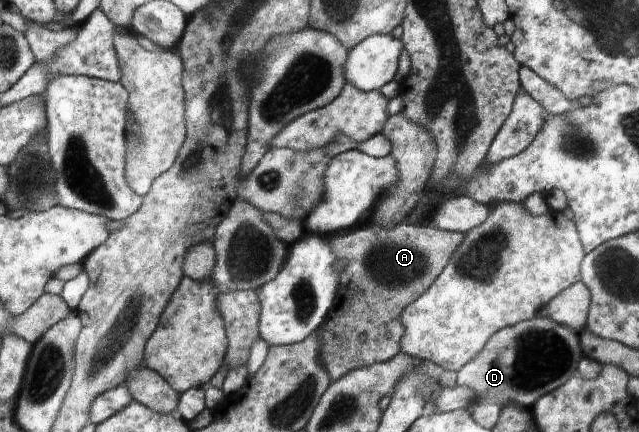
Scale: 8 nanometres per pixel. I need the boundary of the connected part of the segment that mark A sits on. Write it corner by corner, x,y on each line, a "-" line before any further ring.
405,222
393,225
390,229
356,225
349,231
326,236
328,242
332,244
332,250
340,256
340,262
344,264
343,276
341,276
344,288
337,294
327,320
318,329
321,333
319,354
332,383
353,369
391,361
401,352
400,342
405,330
401,322
403,310
419,298
440,276
466,236
466,233
443,230
435,225
424,223
415,225

